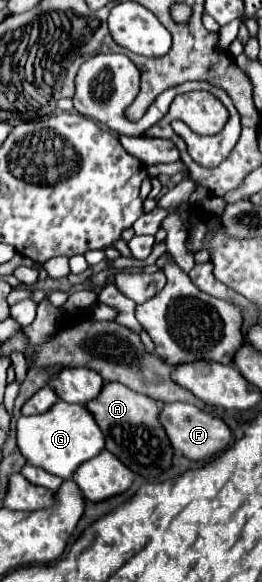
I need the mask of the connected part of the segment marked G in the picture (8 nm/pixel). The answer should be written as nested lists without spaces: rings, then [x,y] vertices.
[[[59,399],[47,413],[21,417],[17,421],[17,445],[31,465],[37,465],[65,481],[81,463],[97,457],[97,453],[105,449],[105,437],[85,405],[71,405]]]

